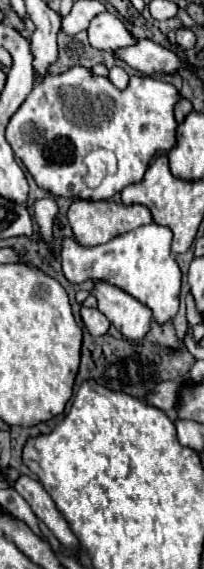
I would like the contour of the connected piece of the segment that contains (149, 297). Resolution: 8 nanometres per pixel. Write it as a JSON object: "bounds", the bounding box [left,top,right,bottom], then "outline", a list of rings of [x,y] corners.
{"bounds":[63,223,181,325],"outline":[[[157,223],[137,227],[127,235],[115,237],[109,243],[97,247],[81,247],[73,239],[63,239],[63,273],[71,283],[83,283],[91,279],[117,285],[119,289],[141,301],[145,307],[149,307],[153,321],[163,325],[177,315],[181,291],[181,271],[169,251],[171,239],[171,231]]]}

